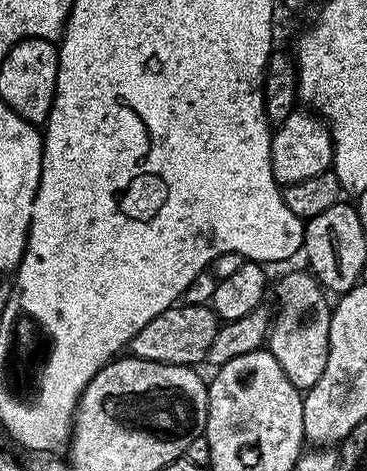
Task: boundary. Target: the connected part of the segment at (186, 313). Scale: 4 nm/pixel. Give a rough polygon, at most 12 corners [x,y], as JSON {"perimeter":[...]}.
{"perimeter":[[182,302],[131,338],[129,355],[198,366],[220,321]]}

